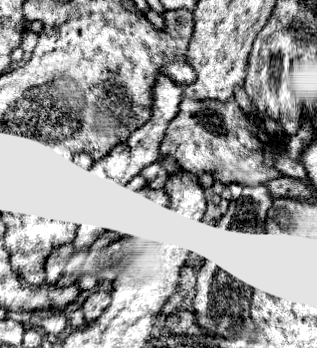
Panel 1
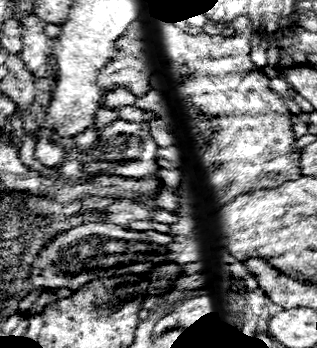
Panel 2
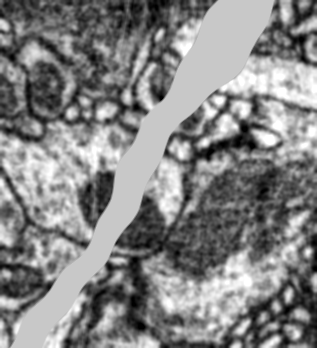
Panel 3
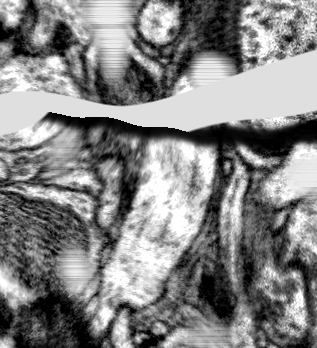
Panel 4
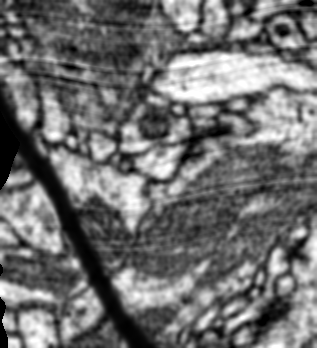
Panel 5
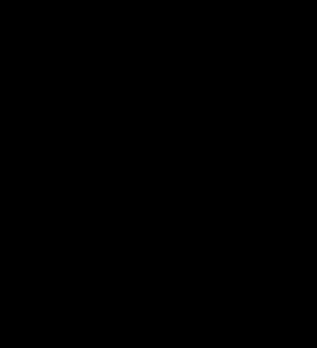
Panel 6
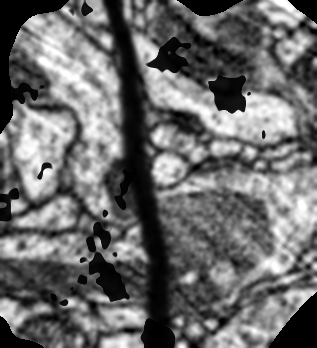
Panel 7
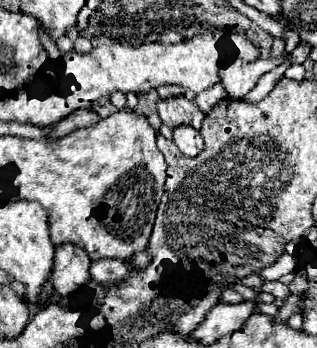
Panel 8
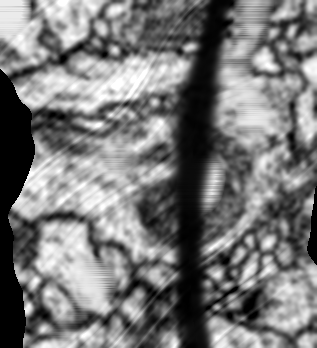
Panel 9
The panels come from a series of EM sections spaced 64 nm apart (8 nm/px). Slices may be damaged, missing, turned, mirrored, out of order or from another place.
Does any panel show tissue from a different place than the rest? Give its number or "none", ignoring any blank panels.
4

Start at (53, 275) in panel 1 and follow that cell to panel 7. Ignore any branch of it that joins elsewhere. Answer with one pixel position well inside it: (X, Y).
(226, 149)

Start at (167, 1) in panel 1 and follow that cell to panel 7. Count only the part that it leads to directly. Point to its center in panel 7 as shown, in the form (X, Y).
(135, 317)

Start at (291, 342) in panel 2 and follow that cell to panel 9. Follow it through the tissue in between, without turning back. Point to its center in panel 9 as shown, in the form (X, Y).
(58, 306)

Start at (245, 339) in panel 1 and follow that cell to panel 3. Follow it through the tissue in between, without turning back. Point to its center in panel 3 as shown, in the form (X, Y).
(52, 86)

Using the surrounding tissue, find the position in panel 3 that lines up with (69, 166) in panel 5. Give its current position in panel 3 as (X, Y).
(72, 130)

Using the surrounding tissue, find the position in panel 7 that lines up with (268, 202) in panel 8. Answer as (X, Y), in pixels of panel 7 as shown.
(209, 260)

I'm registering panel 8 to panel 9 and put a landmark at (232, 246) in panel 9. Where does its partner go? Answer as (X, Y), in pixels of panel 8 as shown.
(270, 246)

